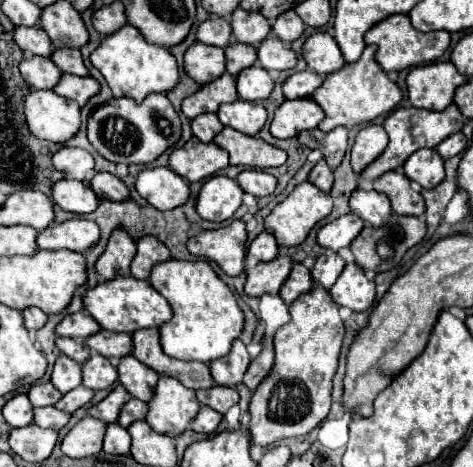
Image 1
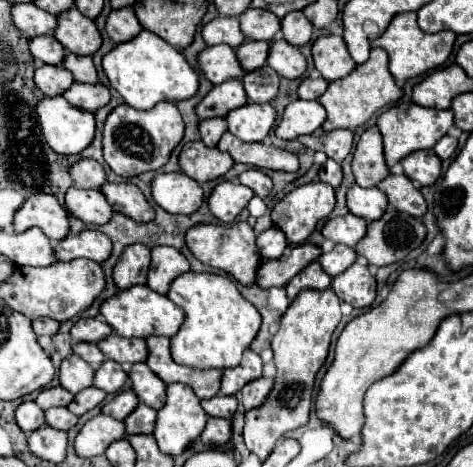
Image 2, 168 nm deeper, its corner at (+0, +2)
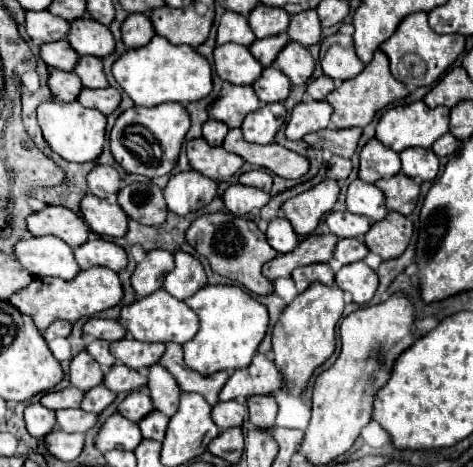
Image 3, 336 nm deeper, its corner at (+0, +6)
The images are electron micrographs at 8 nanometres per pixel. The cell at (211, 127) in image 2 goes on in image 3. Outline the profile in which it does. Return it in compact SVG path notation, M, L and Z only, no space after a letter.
M209 118L205 124L203 124L203 138L211 144L211 146L221 146L225 134L229 132L229 128L225 126L225 122L219 122L219 120L213 120Z

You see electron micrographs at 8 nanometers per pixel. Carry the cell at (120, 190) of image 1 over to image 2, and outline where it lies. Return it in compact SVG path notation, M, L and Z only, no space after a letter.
M107 182L101 192L105 194L107 202L113 206L115 212L121 212L137 222L151 222L155 218L155 210L153 206L147 202L147 198L143 196L143 192L131 184L131 182L123 182L123 184L113 184Z

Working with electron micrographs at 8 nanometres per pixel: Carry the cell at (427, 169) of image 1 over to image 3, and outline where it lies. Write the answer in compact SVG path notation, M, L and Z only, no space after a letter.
M407 148L401 154L403 172L419 180L435 180L439 172L439 158L431 148Z

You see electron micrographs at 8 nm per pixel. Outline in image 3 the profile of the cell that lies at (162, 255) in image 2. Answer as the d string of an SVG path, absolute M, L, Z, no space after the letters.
M177 250L173 252L173 258L175 258L175 268L169 274L165 274L163 288L177 300L185 300L207 284L207 276L203 272L201 262L191 254Z

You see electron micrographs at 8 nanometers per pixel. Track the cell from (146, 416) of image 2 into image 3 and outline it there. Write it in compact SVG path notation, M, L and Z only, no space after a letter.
M157 410L149 412L143 420L139 420L139 428L141 428L141 434L143 438L151 438L151 440L157 440L161 442L165 438L165 430L167 430L167 422L169 418Z

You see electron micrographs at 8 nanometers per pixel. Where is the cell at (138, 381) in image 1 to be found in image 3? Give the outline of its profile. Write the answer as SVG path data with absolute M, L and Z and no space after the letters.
M159 364L149 366L149 376L147 376L147 390L153 400L155 410L163 412L165 416L171 416L177 412L177 398L181 394L181 388L177 386L175 378Z

